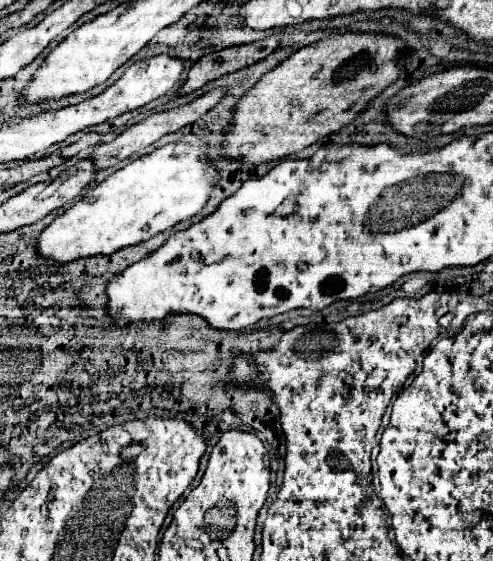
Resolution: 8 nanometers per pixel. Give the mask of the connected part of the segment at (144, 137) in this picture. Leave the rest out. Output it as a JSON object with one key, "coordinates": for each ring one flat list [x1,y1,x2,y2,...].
{"coordinates":[[213,89,213,91,209,91,207,95,191,101,191,103,187,103,187,105,183,105,183,107,177,107,177,109,171,109,171,111,163,111,163,113,155,113,155,115,151,115,149,119,145,119,145,121,141,121,141,123,137,123,137,125,131,125,131,127,125,129,121,135,117,135,113,141,95,147,95,149,89,153,89,159,93,161,95,169,107,169,107,167,111,167,113,161,129,159,133,153,141,151,143,147,149,147,149,145,155,143,159,137,163,137,163,135,167,135,167,133,175,133,175,131,183,129,185,125,195,123,195,121,197,121,201,115,205,115,213,105,217,105,217,103,223,99,223,95,225,95,225,89]]}

